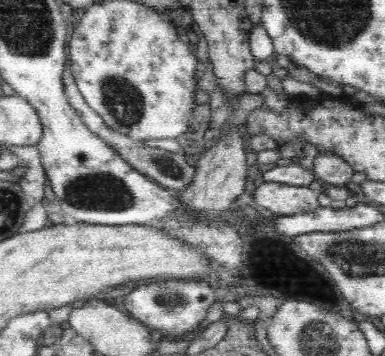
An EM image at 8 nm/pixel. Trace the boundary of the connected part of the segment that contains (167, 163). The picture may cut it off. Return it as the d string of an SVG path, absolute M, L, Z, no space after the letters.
M68 60L63 74L63 82L67 100L77 111L78 116L82 118L85 126L88 126L89 131L99 136L109 147L116 150L125 162L128 162L135 170L153 179L157 184L174 192L178 192L189 185L194 175L195 166L190 166L187 161L185 161L184 155L170 152L163 148L157 148L153 143L131 138L130 136L113 130L113 128L105 124L105 121L87 104L87 102L85 102L84 96L77 88L77 83L72 75L72 70L70 70Z

